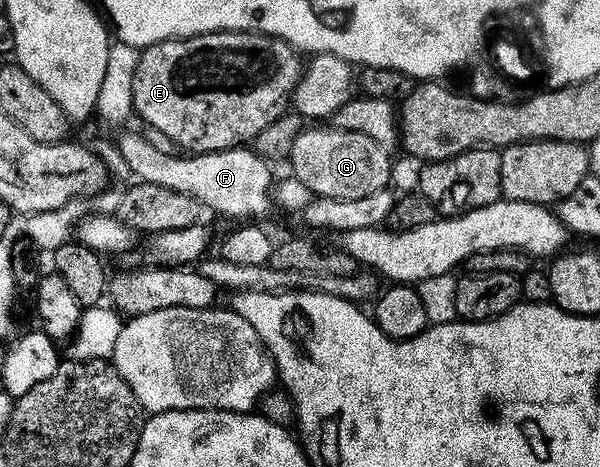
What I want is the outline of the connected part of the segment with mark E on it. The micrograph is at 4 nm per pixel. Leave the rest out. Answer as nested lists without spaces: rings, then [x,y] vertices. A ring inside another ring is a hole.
[[[220,30],[213,34],[195,34],[192,38],[170,38],[148,46],[140,53],[130,89],[131,105],[134,113],[144,118],[143,122],[146,125],[165,132],[165,135],[175,142],[176,147],[183,149],[184,146],[184,151],[206,154],[209,150],[230,150],[232,146],[250,143],[263,128],[267,128],[278,117],[288,112],[291,93],[295,91],[295,86],[299,83],[299,75],[302,74],[303,67],[300,51],[290,46],[285,40],[272,38],[270,34],[257,34],[250,30]]]

